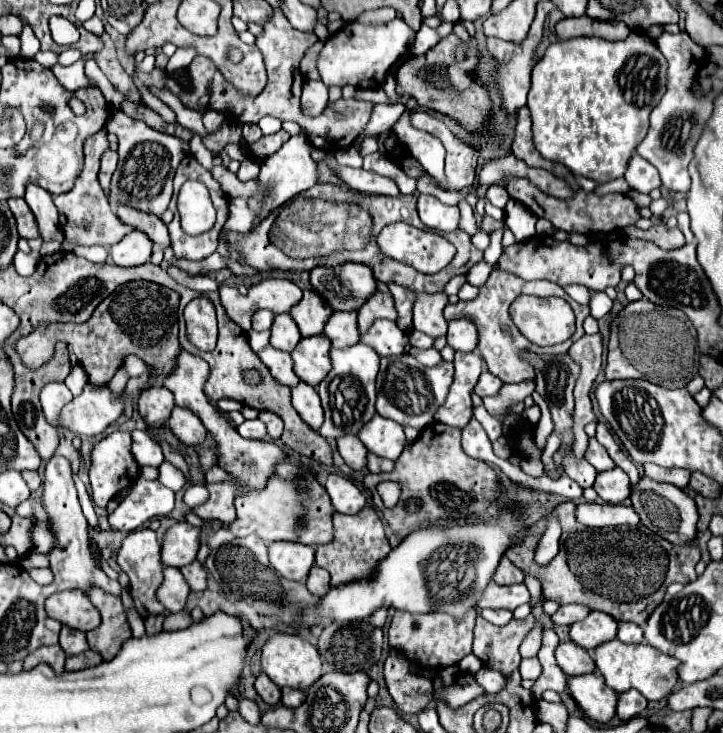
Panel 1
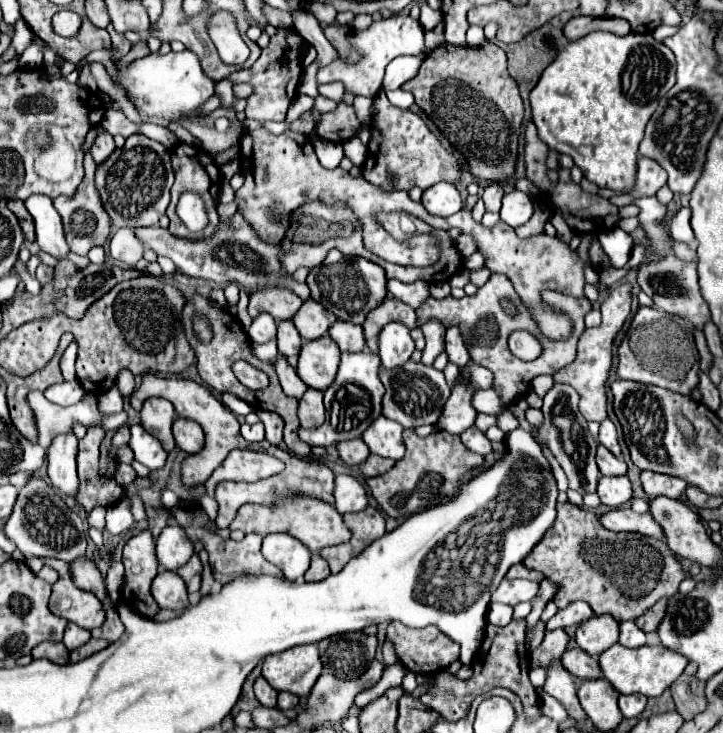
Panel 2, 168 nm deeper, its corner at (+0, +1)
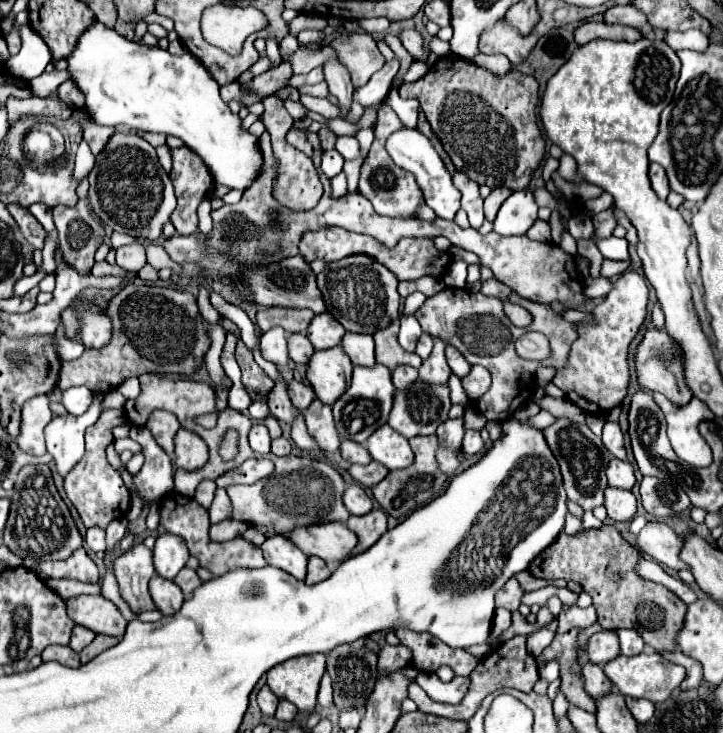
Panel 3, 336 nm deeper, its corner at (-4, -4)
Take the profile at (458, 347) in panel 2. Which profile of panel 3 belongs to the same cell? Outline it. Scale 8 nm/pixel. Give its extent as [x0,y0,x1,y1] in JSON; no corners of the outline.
[445,345,471,379]

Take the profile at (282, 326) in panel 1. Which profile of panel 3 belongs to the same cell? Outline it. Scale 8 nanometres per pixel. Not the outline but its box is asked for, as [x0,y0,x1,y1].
[287,333,315,365]

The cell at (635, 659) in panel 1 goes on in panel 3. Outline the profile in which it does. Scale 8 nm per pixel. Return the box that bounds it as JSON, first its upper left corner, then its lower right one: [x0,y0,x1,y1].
[603,653,685,703]

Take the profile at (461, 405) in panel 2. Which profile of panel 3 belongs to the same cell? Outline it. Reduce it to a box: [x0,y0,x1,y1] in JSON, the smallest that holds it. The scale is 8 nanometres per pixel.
[437,419,465,477]

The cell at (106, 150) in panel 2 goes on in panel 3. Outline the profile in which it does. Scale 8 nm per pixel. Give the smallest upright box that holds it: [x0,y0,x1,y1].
[73,109,115,155]

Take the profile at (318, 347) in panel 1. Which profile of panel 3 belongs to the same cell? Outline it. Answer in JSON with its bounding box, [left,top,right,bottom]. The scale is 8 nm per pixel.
[307,347,353,405]

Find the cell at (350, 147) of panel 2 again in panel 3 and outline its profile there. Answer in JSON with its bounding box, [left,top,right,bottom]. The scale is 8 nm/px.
[337,137,359,159]

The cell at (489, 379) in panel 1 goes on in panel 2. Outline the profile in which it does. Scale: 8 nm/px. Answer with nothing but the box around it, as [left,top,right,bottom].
[469,364,493,388]

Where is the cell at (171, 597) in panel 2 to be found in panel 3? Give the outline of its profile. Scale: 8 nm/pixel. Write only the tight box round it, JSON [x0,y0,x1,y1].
[149,575,183,615]

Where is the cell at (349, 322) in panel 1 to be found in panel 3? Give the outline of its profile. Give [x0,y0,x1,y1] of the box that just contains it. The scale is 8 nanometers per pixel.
[341,333,375,367]

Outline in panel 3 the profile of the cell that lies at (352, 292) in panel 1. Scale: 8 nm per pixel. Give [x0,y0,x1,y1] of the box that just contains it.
[317,255,399,335]

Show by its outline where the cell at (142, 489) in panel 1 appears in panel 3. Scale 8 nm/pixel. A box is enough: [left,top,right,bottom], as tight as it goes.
[105,519,127,553]

